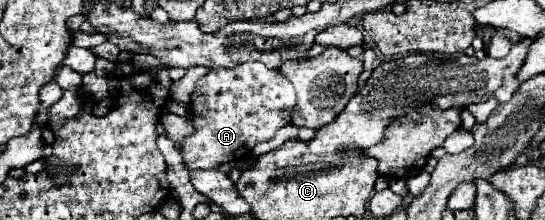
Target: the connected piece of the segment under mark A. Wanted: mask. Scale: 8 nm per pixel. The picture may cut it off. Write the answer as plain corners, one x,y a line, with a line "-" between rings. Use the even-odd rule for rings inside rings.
244,62
236,68
214,68
208,70
204,78
196,84
196,94
190,96
190,120
194,126
194,134
180,140
182,160
186,170
218,170
220,164
240,160
252,152
258,142
270,140
278,128
290,124
292,108
296,106
296,92
292,84
278,72
266,68
262,62
-
194,108
202,118
194,118

